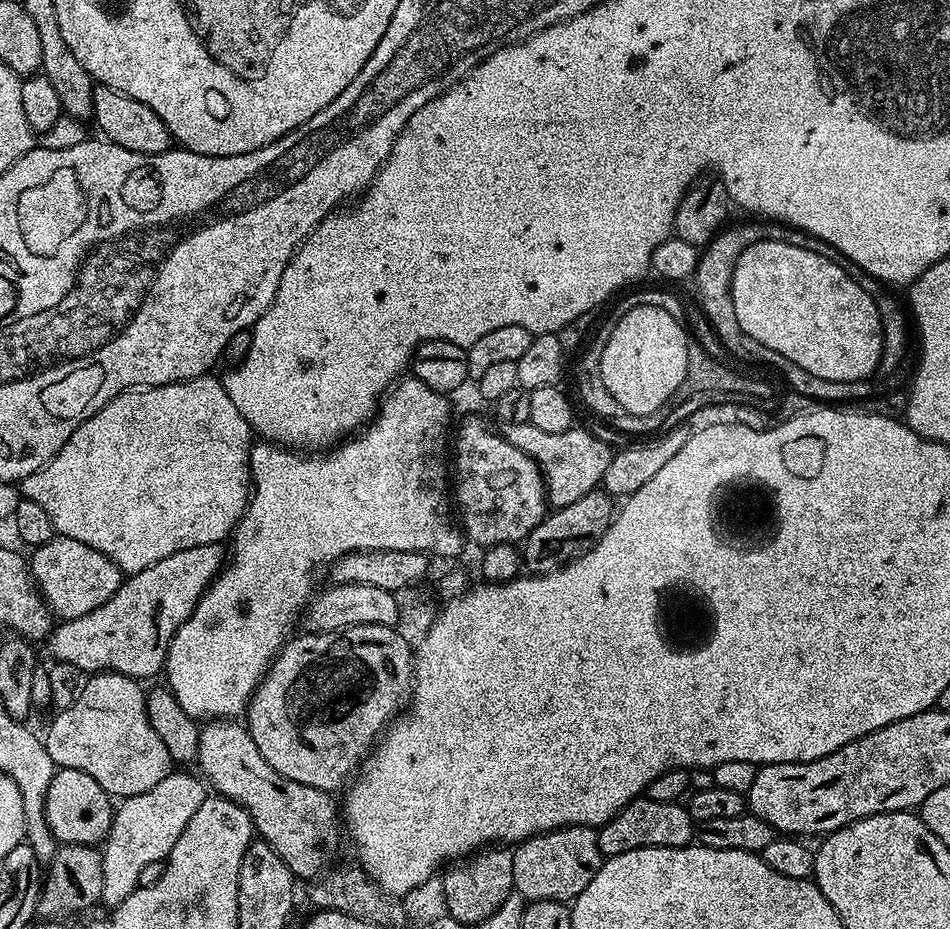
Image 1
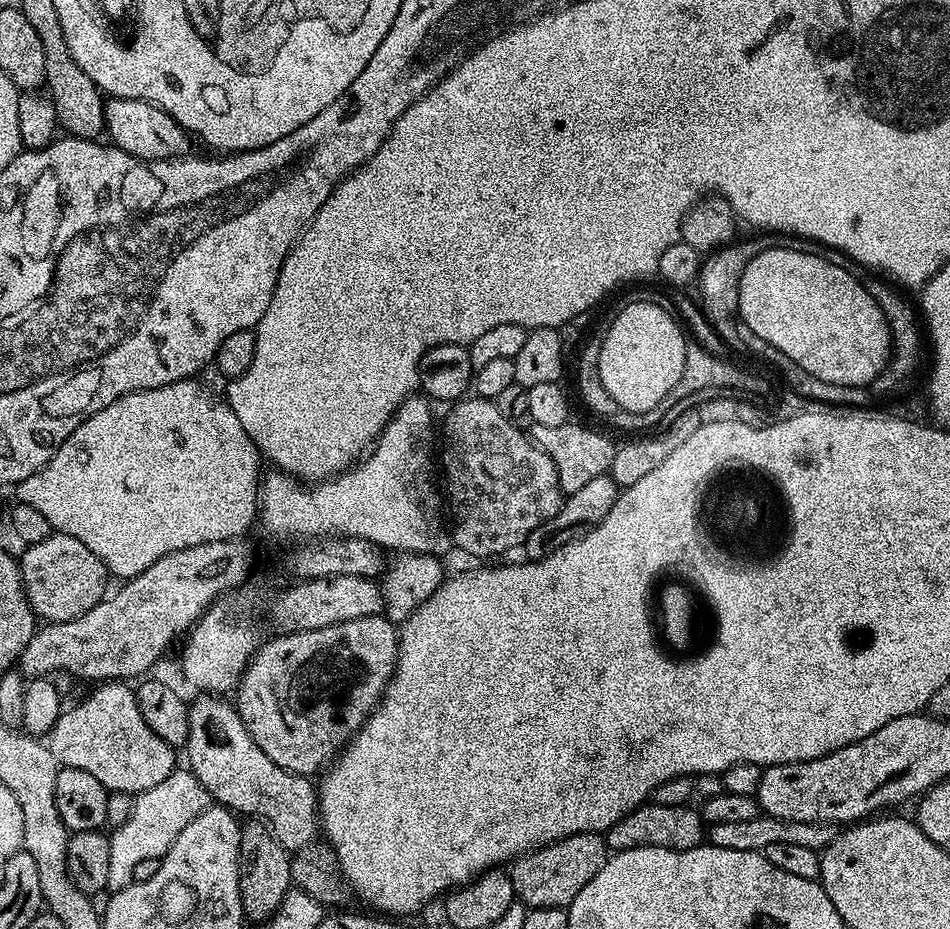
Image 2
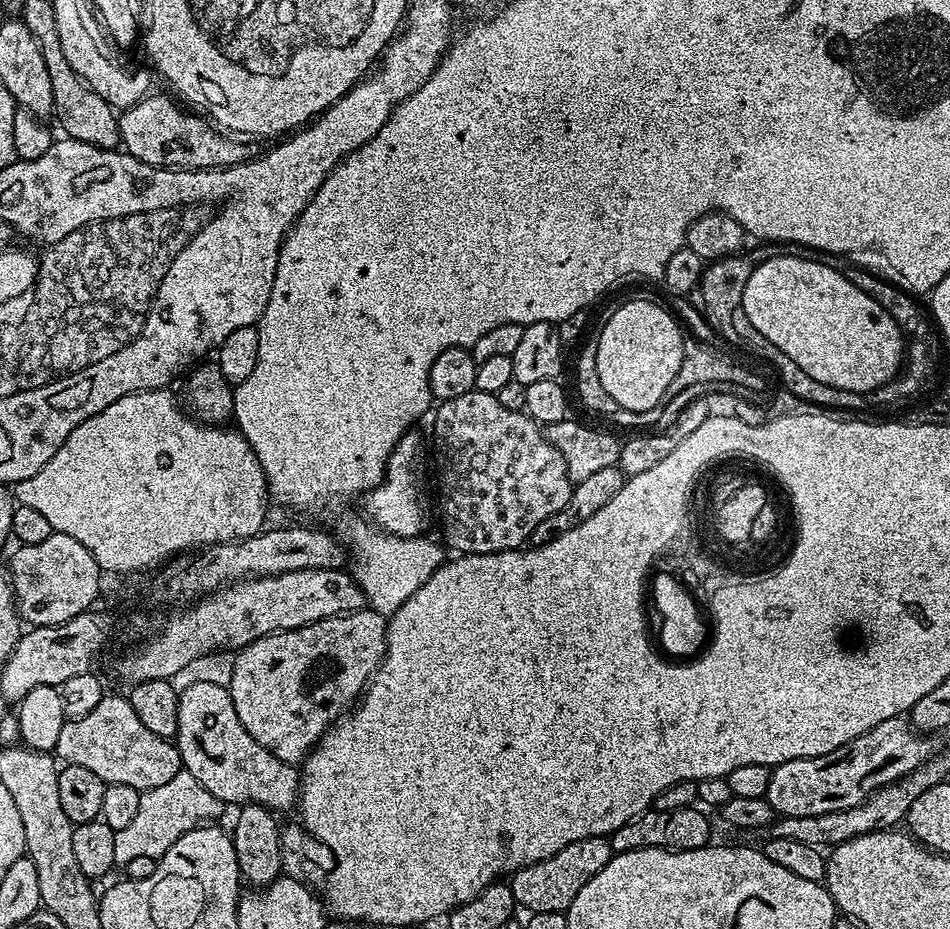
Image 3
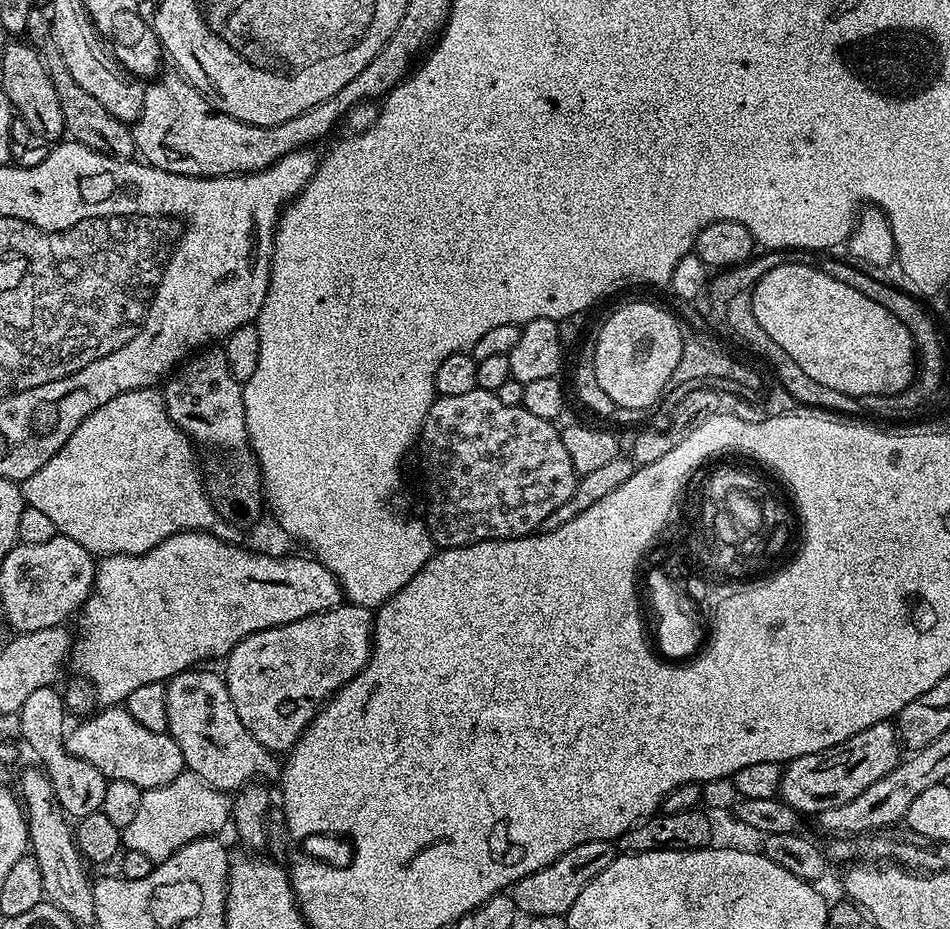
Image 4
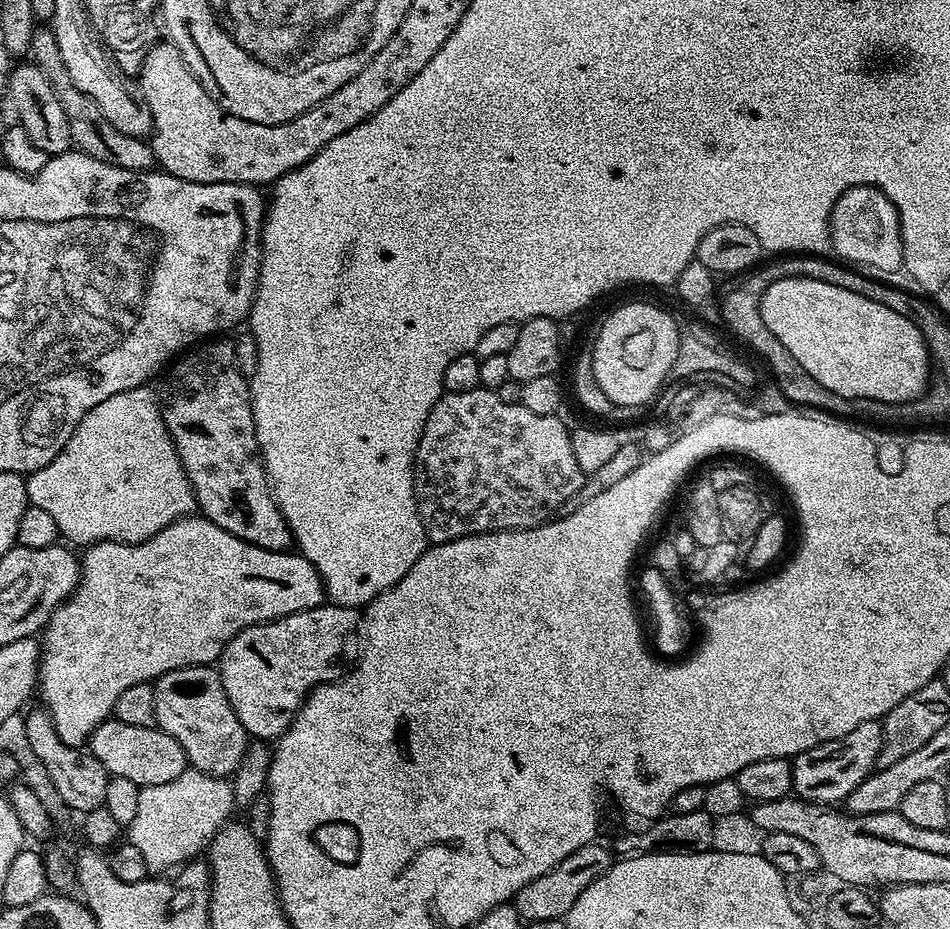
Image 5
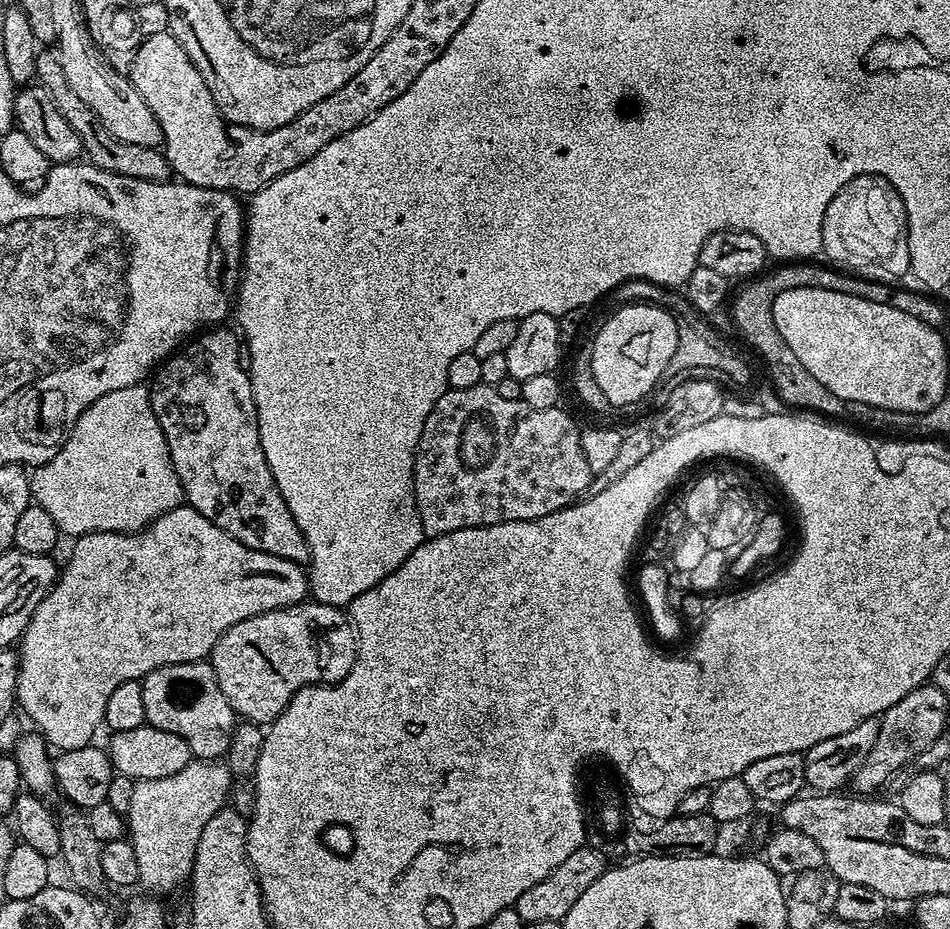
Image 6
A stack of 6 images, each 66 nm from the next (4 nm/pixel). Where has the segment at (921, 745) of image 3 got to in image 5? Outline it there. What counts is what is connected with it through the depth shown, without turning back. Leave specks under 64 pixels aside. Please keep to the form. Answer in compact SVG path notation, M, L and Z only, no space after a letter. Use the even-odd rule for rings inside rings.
M871 720L862 722L862 726L854 726L854 730L842 738L822 742L798 754L792 760L792 792L799 799L815 804L839 805L865 778L876 771L883 741L883 723Z

